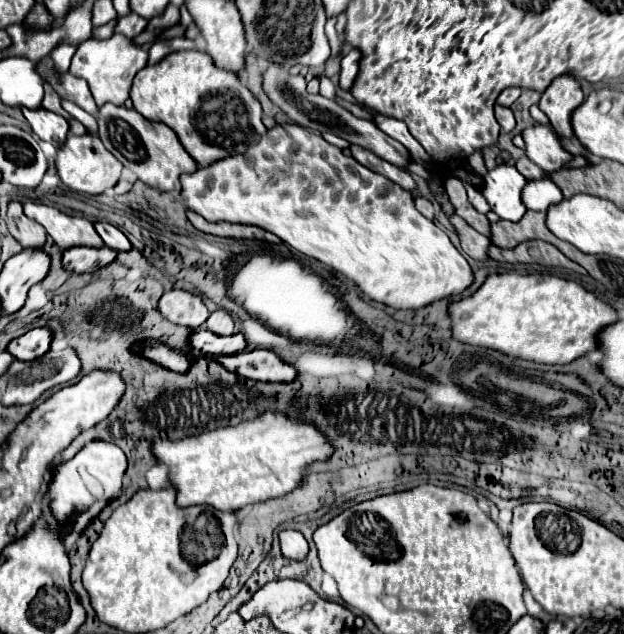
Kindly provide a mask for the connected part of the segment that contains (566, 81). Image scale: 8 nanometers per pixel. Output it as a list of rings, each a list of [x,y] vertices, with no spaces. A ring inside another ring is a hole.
[[[561,75],[543,93],[539,107],[545,111],[555,133],[561,137],[561,145],[571,155],[581,155],[589,159],[589,151],[585,151],[585,147],[577,143],[577,137],[573,137],[573,127],[571,127],[571,115],[583,101],[585,95],[579,87],[579,81],[571,75]]]

